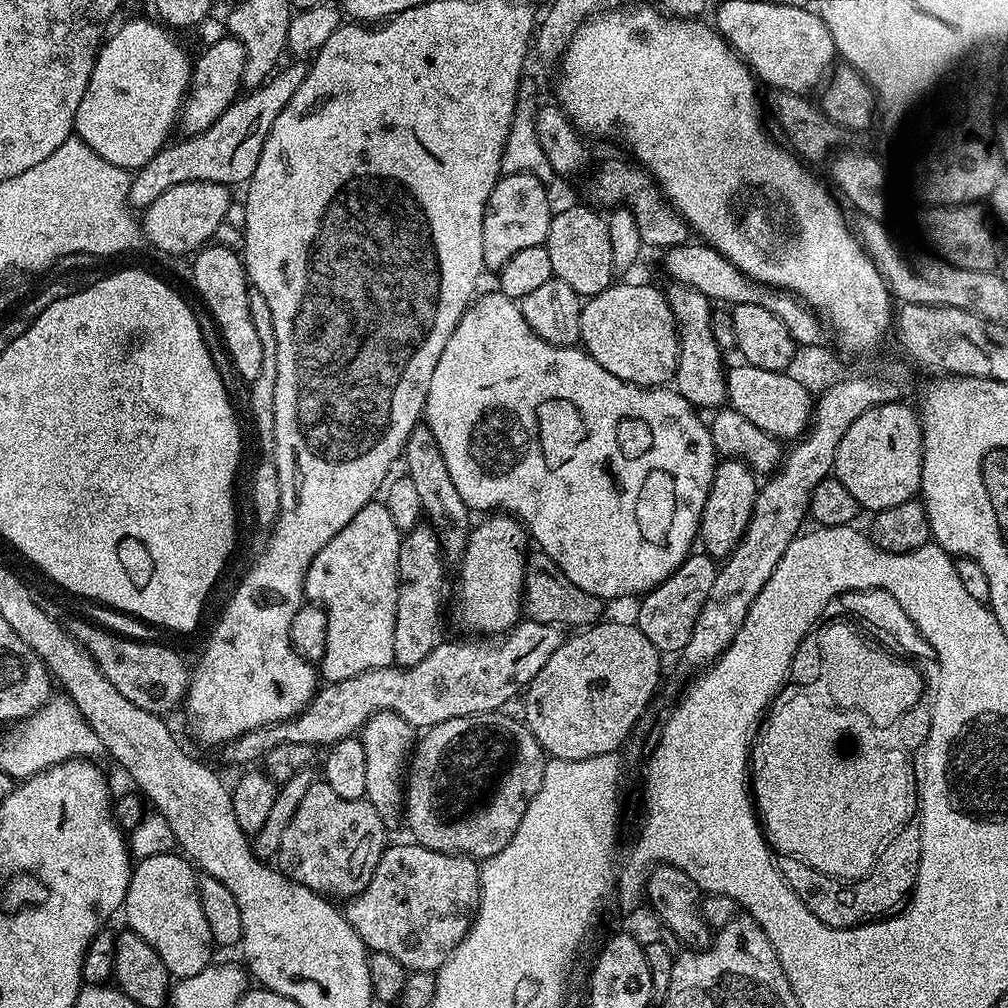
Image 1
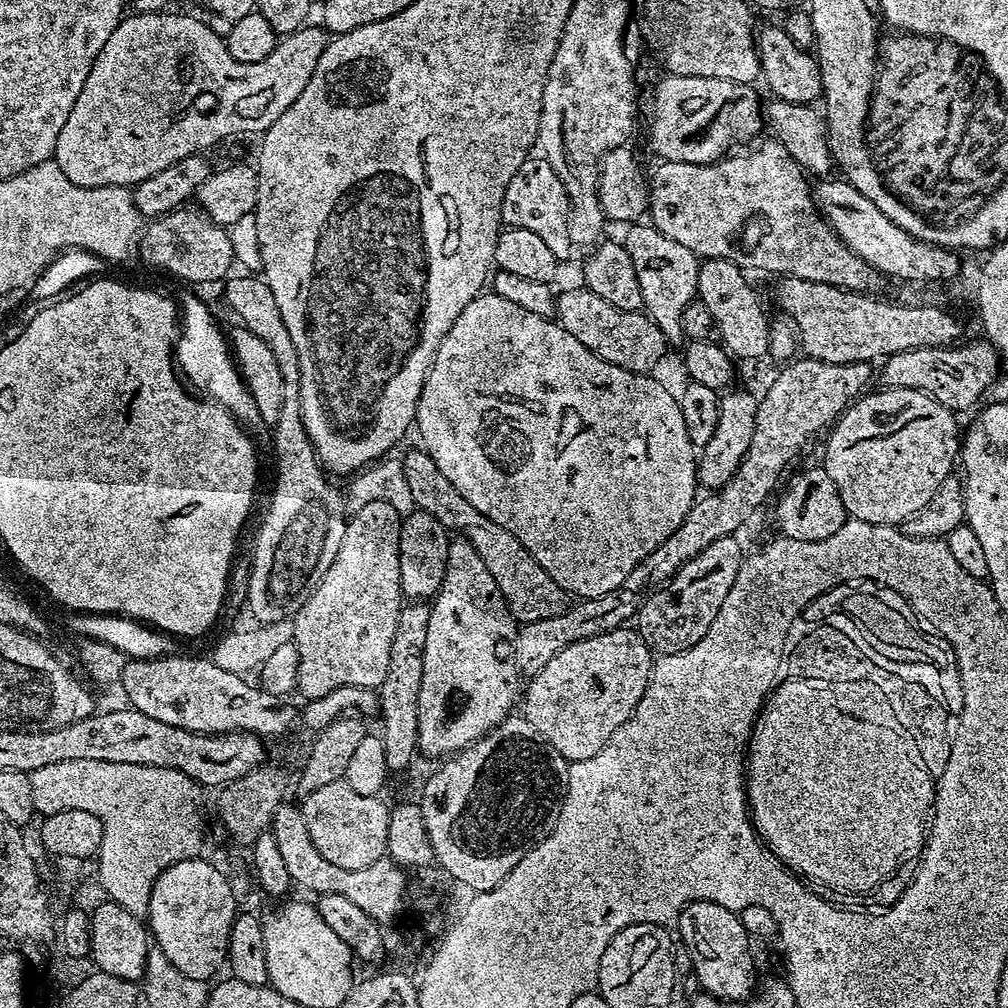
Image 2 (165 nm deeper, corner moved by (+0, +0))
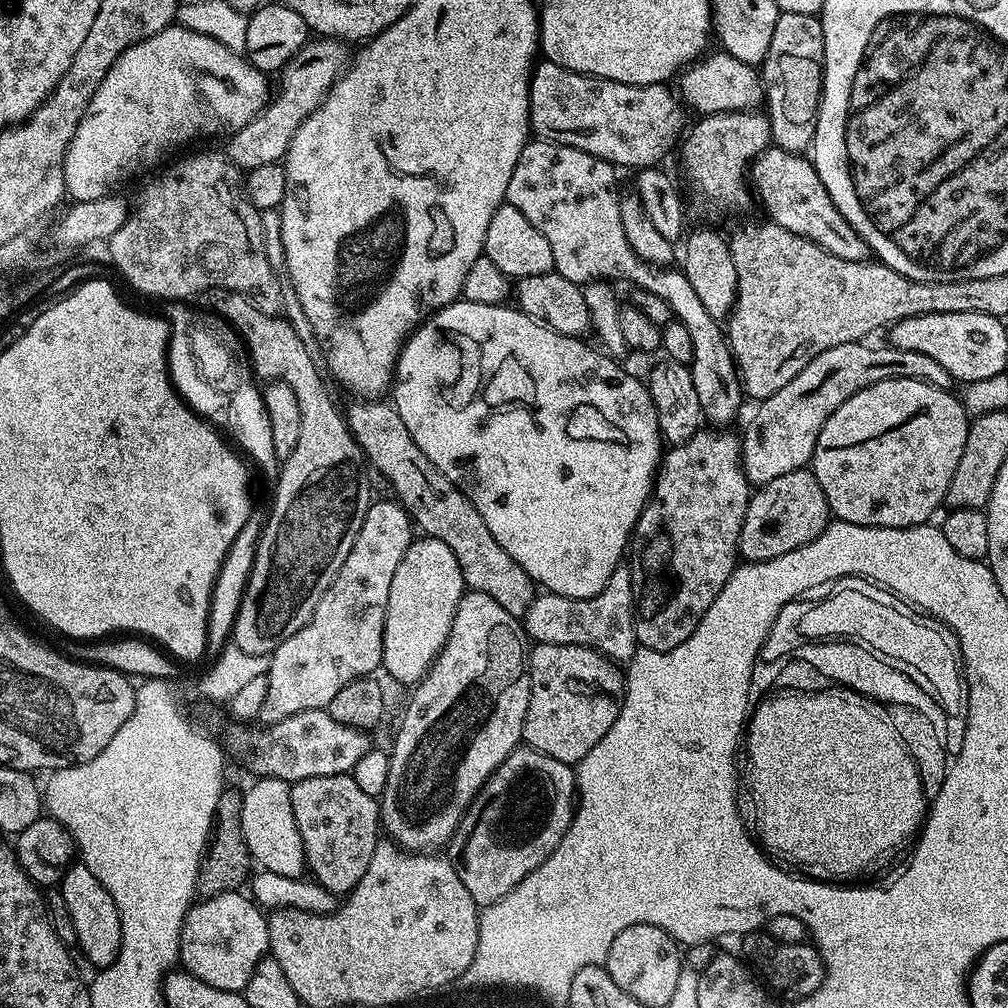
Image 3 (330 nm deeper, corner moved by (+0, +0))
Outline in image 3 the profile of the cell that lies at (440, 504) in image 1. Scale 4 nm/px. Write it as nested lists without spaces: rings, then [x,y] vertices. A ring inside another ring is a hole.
[[[469,591],[458,602],[458,610],[454,614],[454,622],[450,634],[444,643],[444,649],[438,653],[435,662],[430,666],[430,670],[422,677],[420,683],[415,685],[412,697],[408,700],[408,709],[404,712],[404,717],[400,720],[400,729],[396,732],[396,741],[390,747],[388,758],[388,773],[386,774],[386,786],[384,795],[379,797],[380,823],[387,839],[397,843],[406,852],[426,852],[435,853],[443,849],[452,835],[456,833],[456,827],[460,824],[460,819],[464,812],[472,804],[472,800],[480,792],[484,782],[494,774],[497,766],[508,757],[513,750],[521,743],[524,734],[524,719],[526,710],[530,702],[530,690],[528,689],[527,679],[522,678],[522,673],[526,668],[526,633],[522,627],[521,621],[515,616],[511,616],[494,598],[484,596],[481,592]]]

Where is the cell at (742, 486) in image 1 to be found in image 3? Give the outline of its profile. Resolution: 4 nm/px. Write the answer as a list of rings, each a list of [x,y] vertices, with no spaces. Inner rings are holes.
[[[543,138],[529,139],[522,154],[518,158],[518,166],[514,166],[514,174],[510,174],[510,186],[506,202],[514,206],[514,210],[522,210],[522,214],[540,231],[542,238],[550,242],[550,250],[554,254],[554,270],[562,274],[562,278],[570,278],[570,282],[585,285],[593,280],[629,280],[636,288],[650,290],[650,294],[658,294],[670,306],[675,319],[686,326],[686,334],[690,334],[692,343],[692,377],[694,390],[698,390],[698,402],[704,411],[705,421],[712,426],[728,426],[740,412],[740,403],[746,400],[744,388],[740,384],[740,373],[736,370],[736,359],[732,356],[732,348],[728,345],[728,337],[721,321],[712,317],[710,310],[702,306],[694,286],[686,279],[683,271],[672,266],[649,264],[636,254],[626,238],[626,230],[622,224],[620,213],[620,196],[612,187],[616,184],[617,169],[607,160],[599,160],[589,152],[578,150],[574,146],[555,144],[553,140]]]

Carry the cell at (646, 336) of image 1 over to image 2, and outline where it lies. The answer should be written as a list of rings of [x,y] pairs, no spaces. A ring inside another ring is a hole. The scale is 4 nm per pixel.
[[[577,286],[569,292],[564,292],[555,297],[554,319],[561,324],[586,350],[598,354],[606,362],[614,366],[622,366],[631,372],[648,374],[652,367],[664,356],[666,341],[662,330],[643,311],[627,312],[612,308],[610,302],[598,298],[589,288]]]

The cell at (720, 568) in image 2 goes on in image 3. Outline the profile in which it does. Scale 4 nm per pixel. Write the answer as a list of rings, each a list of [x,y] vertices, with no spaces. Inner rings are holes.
[[[701,430],[686,443],[669,447],[663,453],[656,474],[656,483],[652,485],[652,496],[636,523],[634,536],[637,541],[640,539],[640,560],[644,563],[644,589],[641,592],[639,589],[636,602],[636,639],[639,647],[649,648],[655,652],[674,650],[674,646],[682,646],[682,642],[686,642],[686,638],[690,638],[690,634],[694,634],[698,622],[702,622],[702,614],[706,614],[706,610],[710,610],[710,602],[714,602],[714,598],[718,598],[718,590],[722,590],[722,586],[726,586],[730,574],[735,570],[738,563],[740,531],[742,530],[742,522],[746,518],[746,506],[750,495],[748,475],[744,472],[742,459],[742,440],[739,435],[735,436],[734,433],[728,432],[732,430],[708,431],[712,432]]]

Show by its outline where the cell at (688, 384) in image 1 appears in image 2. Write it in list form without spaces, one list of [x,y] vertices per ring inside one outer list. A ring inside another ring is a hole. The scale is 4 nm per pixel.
[[[636,222],[622,237],[626,254],[630,256],[630,266],[634,268],[634,278],[638,280],[638,290],[642,292],[643,311],[662,330],[669,345],[679,345],[684,340],[682,330],[682,310],[697,299],[698,270],[701,261],[682,242],[666,238],[658,229],[648,222]]]

